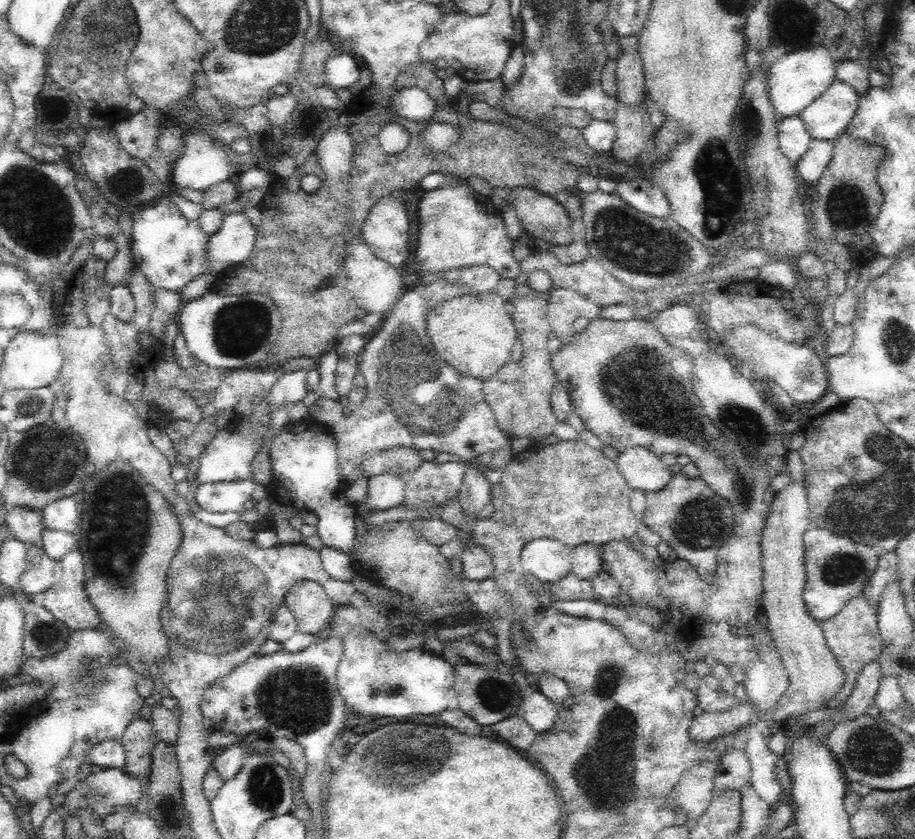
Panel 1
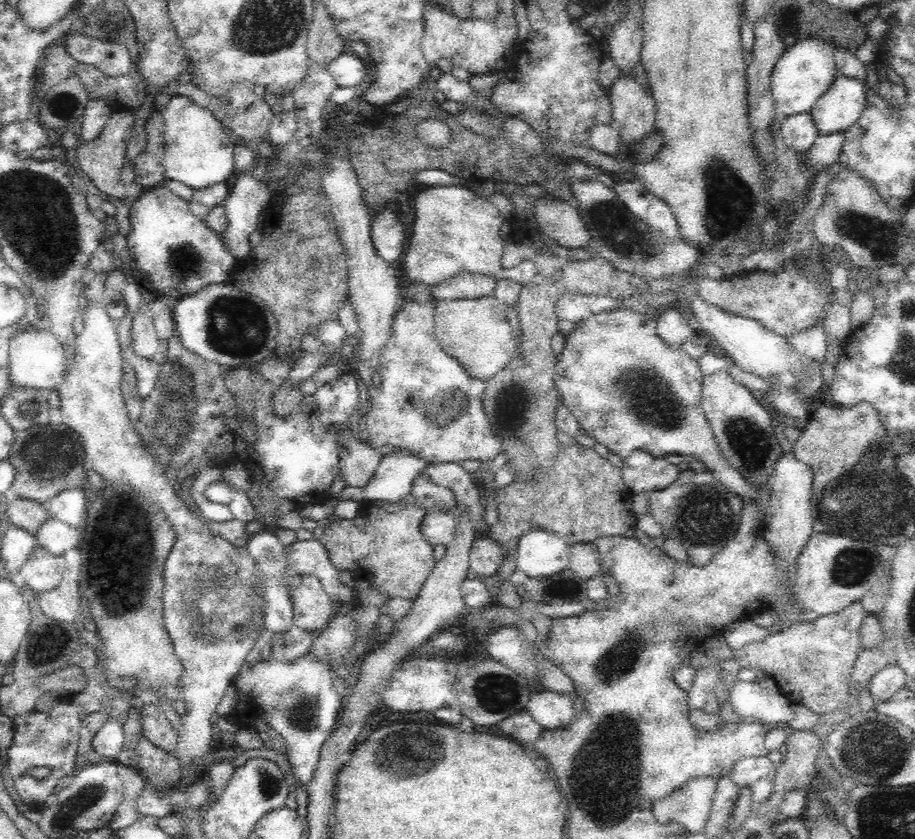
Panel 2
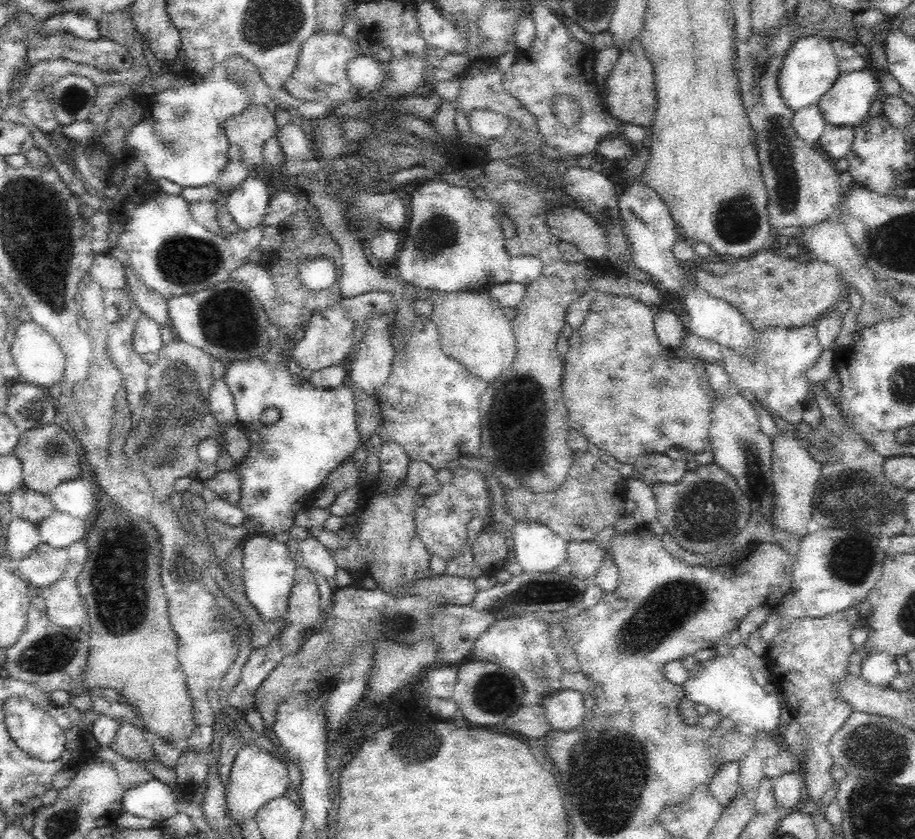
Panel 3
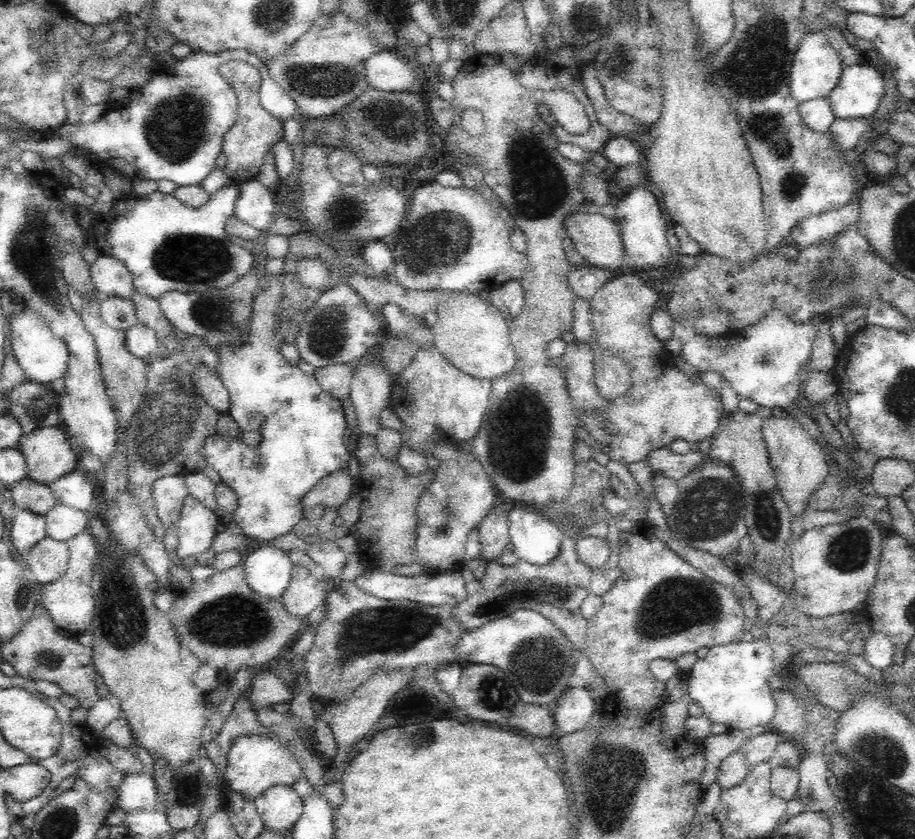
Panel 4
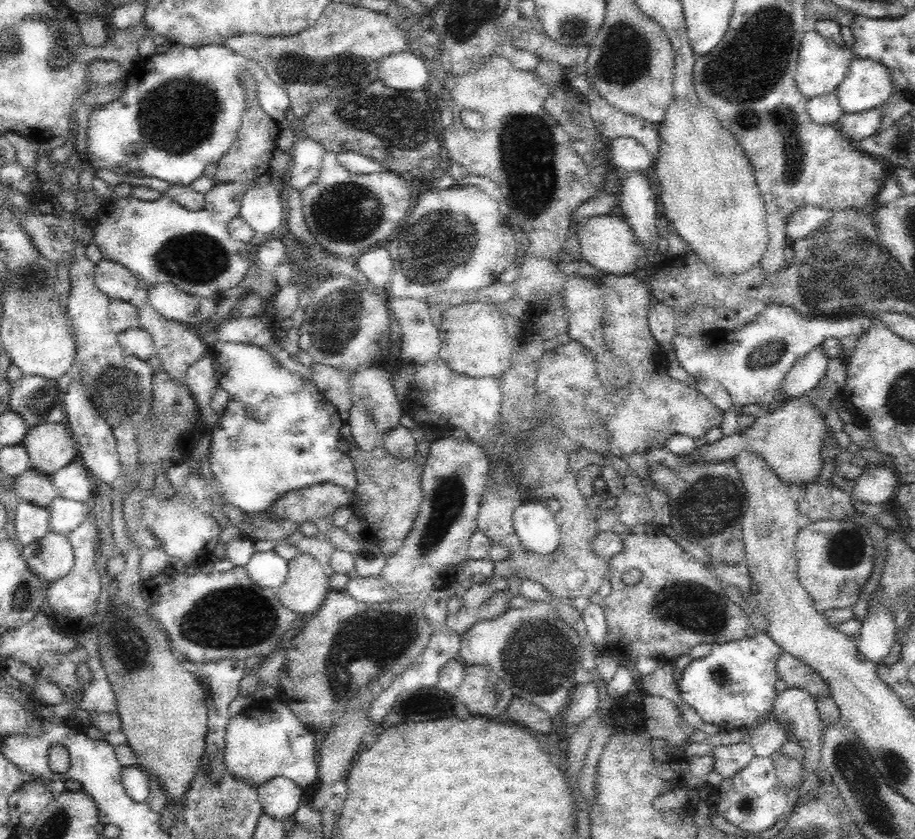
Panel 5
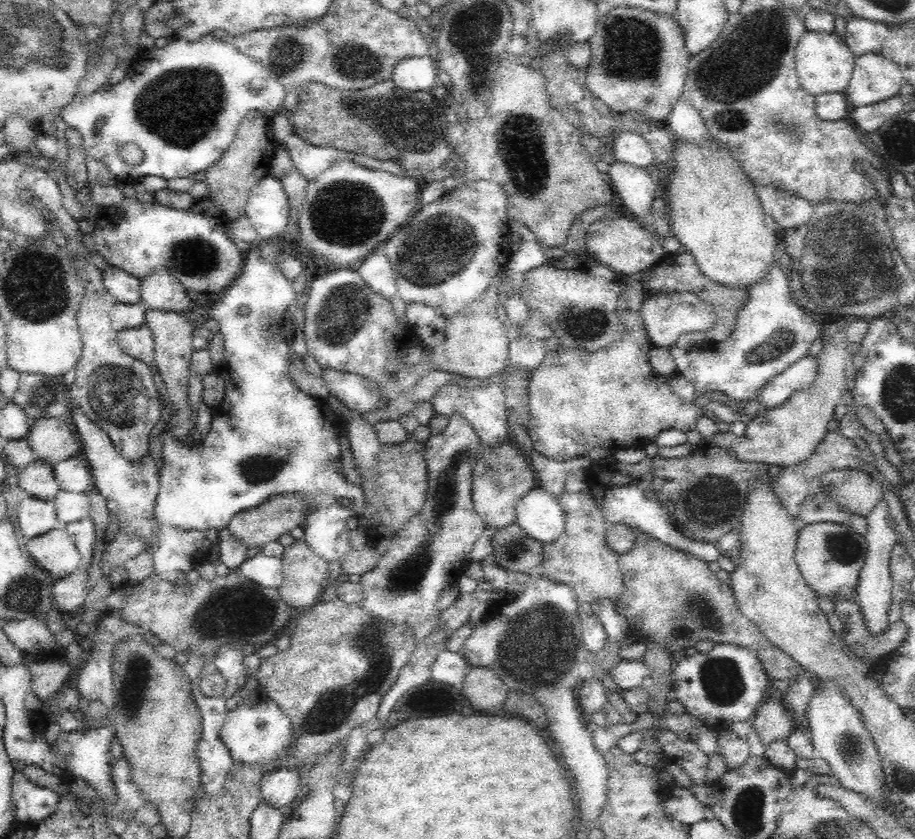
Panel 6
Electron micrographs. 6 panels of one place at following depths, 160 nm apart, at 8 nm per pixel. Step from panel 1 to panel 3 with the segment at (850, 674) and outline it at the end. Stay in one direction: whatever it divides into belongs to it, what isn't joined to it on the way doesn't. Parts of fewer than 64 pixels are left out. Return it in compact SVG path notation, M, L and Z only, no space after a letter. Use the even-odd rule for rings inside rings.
M858 606L824 618L796 618L787 621L776 638L766 646L764 660L770 670L776 691L785 696L785 716L791 717L804 729L810 752L803 766L805 795L820 806L819 800L827 790L838 790L838 782L830 775L834 760L827 750L832 736L848 722L853 708L839 695L841 682L849 675L847 666L854 646L850 641L852 630L859 620Z

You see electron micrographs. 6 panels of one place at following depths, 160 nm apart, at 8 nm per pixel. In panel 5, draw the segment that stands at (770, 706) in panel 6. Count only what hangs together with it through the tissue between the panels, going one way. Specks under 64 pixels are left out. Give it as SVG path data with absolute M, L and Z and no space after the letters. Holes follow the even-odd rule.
M770 716L751 732L750 741L754 757L768 758L779 752L789 738L786 729Z

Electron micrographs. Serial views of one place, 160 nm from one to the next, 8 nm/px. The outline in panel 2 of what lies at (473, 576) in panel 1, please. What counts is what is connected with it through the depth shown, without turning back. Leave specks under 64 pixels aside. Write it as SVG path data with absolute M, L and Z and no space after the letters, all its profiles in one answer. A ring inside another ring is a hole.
M479 535L469 552L469 565L478 577L486 578L496 574L505 556L502 547L485 535Z

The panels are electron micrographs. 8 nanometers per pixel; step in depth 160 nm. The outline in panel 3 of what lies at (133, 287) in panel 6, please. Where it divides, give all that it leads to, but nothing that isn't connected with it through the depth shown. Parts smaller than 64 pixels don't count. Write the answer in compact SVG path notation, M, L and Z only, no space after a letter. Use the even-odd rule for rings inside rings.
M109 252L95 254L88 277L103 291L106 289L124 289L127 286L125 267Z

